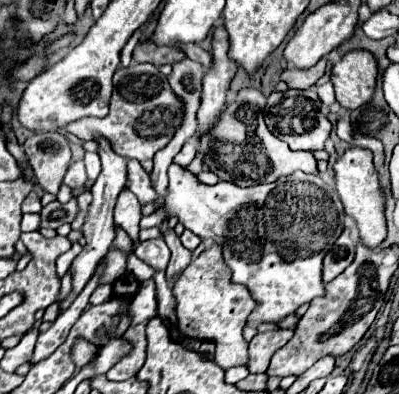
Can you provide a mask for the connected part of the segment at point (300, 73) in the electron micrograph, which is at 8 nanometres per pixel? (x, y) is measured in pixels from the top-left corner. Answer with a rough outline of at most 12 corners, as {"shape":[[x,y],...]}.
{"shape":[[327,58],[315,66],[281,72],[289,88],[311,88],[323,74]]}

